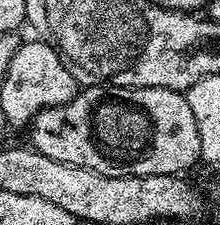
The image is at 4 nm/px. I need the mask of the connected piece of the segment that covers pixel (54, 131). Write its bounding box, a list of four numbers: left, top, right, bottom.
[28,84,202,176]

